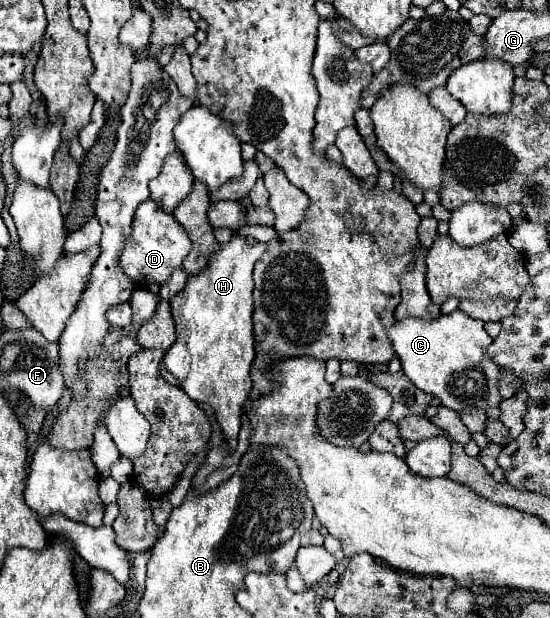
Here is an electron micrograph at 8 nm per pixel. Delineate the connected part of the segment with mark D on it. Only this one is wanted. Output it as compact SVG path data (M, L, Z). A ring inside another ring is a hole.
M144 200L134 214L132 220L132 234L124 246L124 252L120 256L122 272L136 282L138 286L150 286L150 284L164 284L168 276L182 266L184 256L190 252L192 242L182 230L182 226L176 224L172 214L166 214L154 200Z

